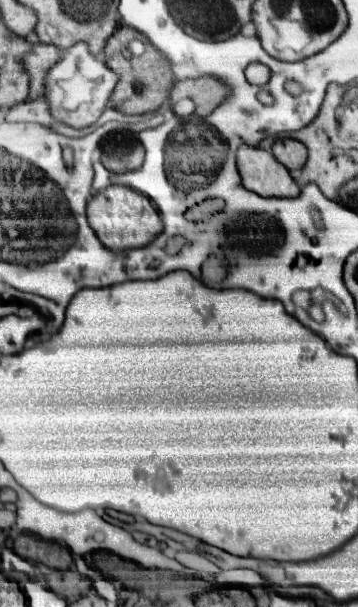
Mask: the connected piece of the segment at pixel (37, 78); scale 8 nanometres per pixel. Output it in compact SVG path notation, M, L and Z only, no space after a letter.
M46 43L32 45L28 57L24 59L24 69L30 75L30 99L36 99L44 93L44 77L58 59L60 59L58 47Z

